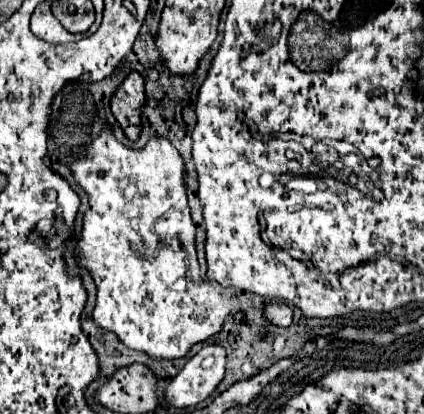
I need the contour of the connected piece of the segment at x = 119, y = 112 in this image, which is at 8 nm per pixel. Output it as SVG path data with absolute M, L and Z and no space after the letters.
M130 71L114 91L110 99L112 115L122 125L130 141L136 141L140 135L140 107L144 105L144 77L138 71Z

